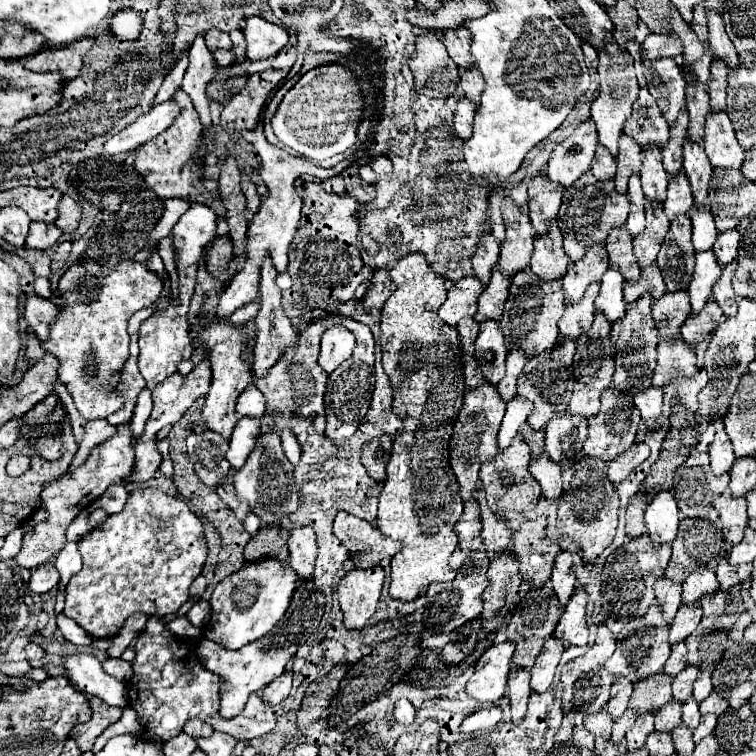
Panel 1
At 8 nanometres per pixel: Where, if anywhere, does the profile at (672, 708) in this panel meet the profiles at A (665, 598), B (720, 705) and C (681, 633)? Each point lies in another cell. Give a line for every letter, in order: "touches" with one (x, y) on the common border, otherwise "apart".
A: apart
B: apart
C: apart

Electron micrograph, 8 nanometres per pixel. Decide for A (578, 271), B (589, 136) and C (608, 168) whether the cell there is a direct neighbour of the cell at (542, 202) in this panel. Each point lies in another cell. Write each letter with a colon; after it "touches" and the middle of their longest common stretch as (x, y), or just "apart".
A: apart
B: touches (555, 181)
C: apart

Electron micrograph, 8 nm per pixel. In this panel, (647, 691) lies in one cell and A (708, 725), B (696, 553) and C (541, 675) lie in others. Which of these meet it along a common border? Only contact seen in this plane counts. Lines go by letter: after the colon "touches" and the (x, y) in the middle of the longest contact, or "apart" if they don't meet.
A: apart
B: apart
C: apart

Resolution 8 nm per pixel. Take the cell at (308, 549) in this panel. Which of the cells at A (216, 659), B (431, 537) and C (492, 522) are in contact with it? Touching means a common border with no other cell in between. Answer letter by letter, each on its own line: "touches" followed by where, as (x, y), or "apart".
A: touches (304, 580)
B: apart
C: apart

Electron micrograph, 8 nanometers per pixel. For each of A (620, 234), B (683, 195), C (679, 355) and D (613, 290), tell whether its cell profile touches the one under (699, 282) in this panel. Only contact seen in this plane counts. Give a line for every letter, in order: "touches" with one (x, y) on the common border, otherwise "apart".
A: apart
B: apart
C: apart
D: apart

